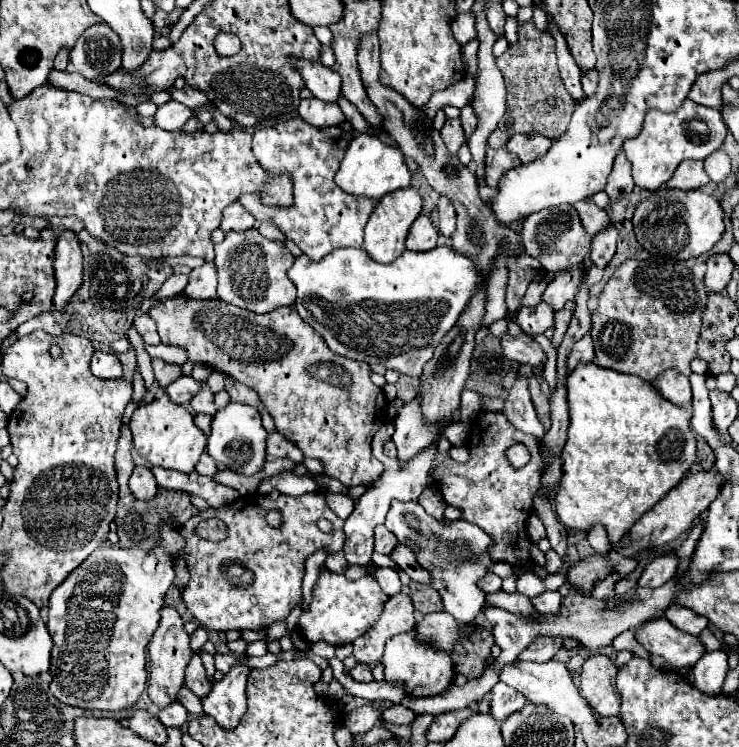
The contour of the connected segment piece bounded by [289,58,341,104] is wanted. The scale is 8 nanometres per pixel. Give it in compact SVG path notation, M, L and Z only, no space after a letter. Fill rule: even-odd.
M289 58L289 62L301 72L305 86L311 90L311 94L323 102L337 102L341 96L341 78L331 68L323 66L321 62L301 60L301 58Z

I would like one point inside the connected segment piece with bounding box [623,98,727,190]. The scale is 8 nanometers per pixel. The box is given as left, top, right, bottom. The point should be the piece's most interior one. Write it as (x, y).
(694, 131)

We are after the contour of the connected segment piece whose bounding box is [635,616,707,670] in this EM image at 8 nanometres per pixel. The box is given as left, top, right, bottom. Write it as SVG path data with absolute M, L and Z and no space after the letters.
M665 616L637 628L637 642L655 656L663 656L675 670L691 668L707 652L697 636L681 632Z

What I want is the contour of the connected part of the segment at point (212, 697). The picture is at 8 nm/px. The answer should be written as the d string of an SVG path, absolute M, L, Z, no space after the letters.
M237 664L233 666L221 682L213 686L213 690L203 698L203 710L207 716L215 718L223 730L233 730L245 710L247 710L247 698L245 698L245 684L247 684L249 668Z

